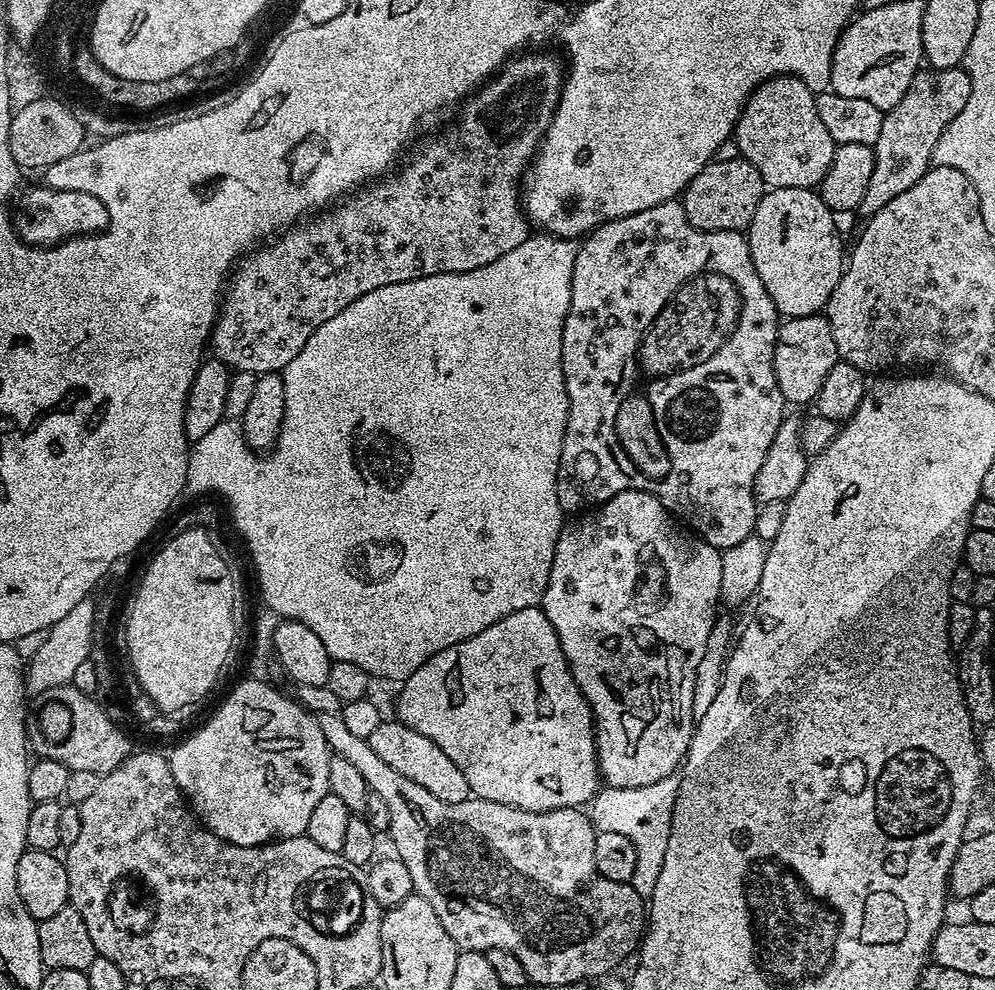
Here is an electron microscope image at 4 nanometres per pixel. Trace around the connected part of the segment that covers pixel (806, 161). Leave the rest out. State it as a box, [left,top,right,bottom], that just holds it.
[735,75,837,189]

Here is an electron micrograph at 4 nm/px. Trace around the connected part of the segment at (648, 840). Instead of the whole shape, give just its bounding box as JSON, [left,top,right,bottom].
[587,774,679,898]

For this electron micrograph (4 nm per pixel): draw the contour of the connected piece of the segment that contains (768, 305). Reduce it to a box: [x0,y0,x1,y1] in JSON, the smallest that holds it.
[556,198,786,550]

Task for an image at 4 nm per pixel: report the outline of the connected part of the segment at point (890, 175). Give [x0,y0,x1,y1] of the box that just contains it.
[858,67,970,217]

